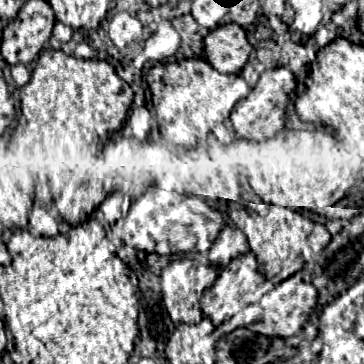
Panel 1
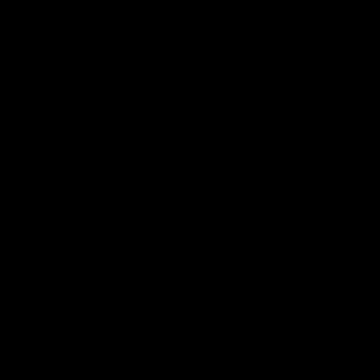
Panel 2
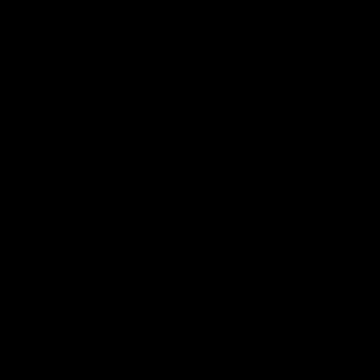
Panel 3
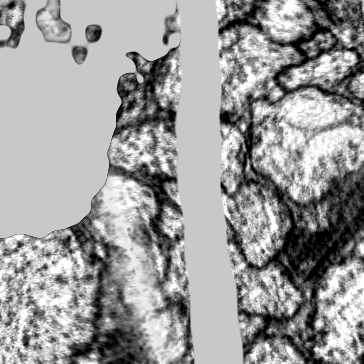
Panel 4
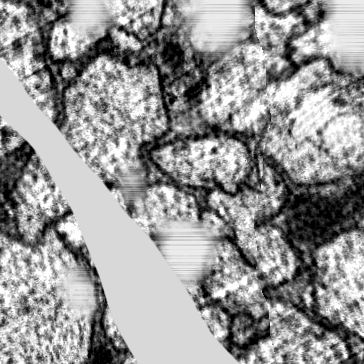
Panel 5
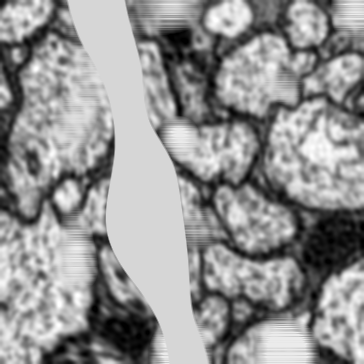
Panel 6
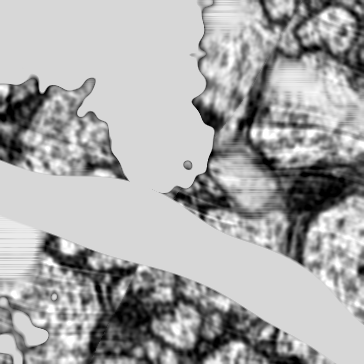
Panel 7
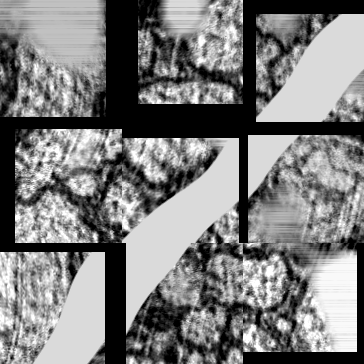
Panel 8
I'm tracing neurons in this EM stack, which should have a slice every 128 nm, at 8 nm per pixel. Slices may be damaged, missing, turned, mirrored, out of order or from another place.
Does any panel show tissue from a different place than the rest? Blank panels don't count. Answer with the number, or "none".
none

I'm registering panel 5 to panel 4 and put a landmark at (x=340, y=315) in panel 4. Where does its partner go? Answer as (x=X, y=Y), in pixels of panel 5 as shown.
(x=343, y=283)

